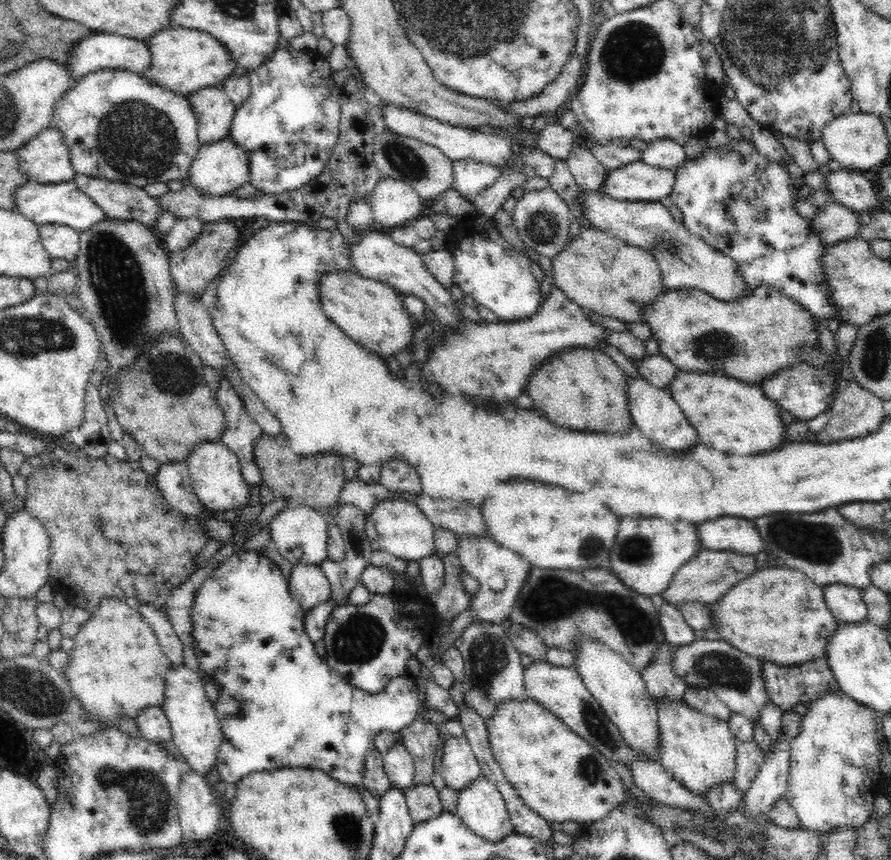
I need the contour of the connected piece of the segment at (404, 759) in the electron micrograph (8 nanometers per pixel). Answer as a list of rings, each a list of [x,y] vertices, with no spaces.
[[[394,744],[386,754],[383,754],[383,767],[392,787],[405,789],[415,785],[415,764],[412,755],[402,744]]]

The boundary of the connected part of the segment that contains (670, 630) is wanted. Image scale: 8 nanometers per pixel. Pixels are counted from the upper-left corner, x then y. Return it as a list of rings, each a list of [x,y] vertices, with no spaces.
[[[664,602],[658,608],[658,618],[661,629],[665,634],[665,640],[674,648],[686,646],[696,639],[694,629],[686,624],[679,608],[674,607],[672,604]]]

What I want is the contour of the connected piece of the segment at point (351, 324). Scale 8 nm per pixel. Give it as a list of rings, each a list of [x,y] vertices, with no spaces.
[[[337,270],[321,276],[317,295],[324,314],[343,334],[384,359],[408,349],[411,340],[418,336],[412,332],[405,297],[389,284]]]

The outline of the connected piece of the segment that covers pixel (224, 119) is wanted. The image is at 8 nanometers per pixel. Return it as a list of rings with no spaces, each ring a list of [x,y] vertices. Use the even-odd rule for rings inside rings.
[[[206,87],[187,94],[198,119],[198,138],[202,145],[227,138],[237,107],[222,87]]]

